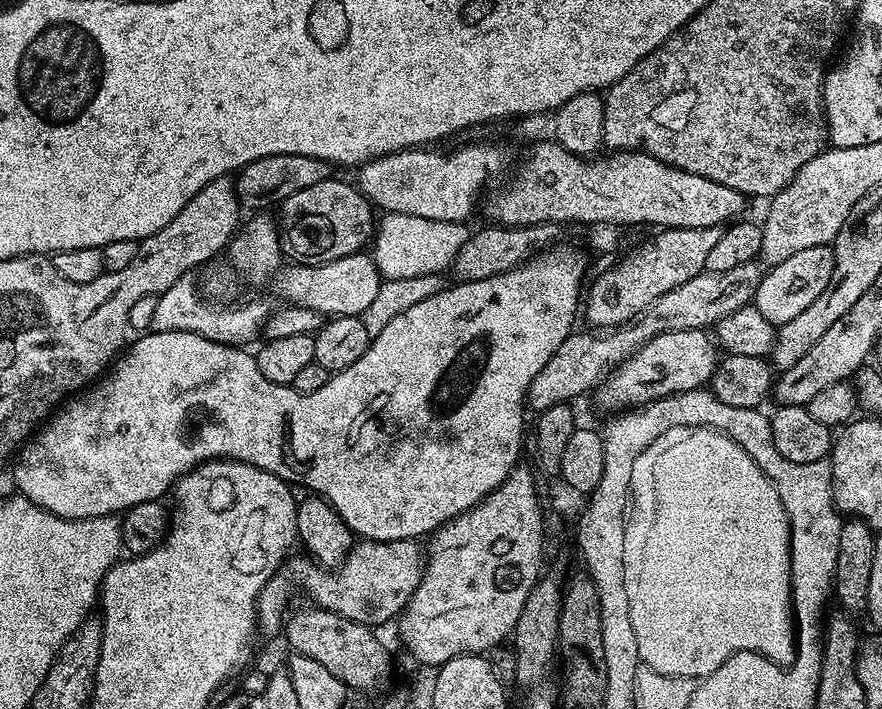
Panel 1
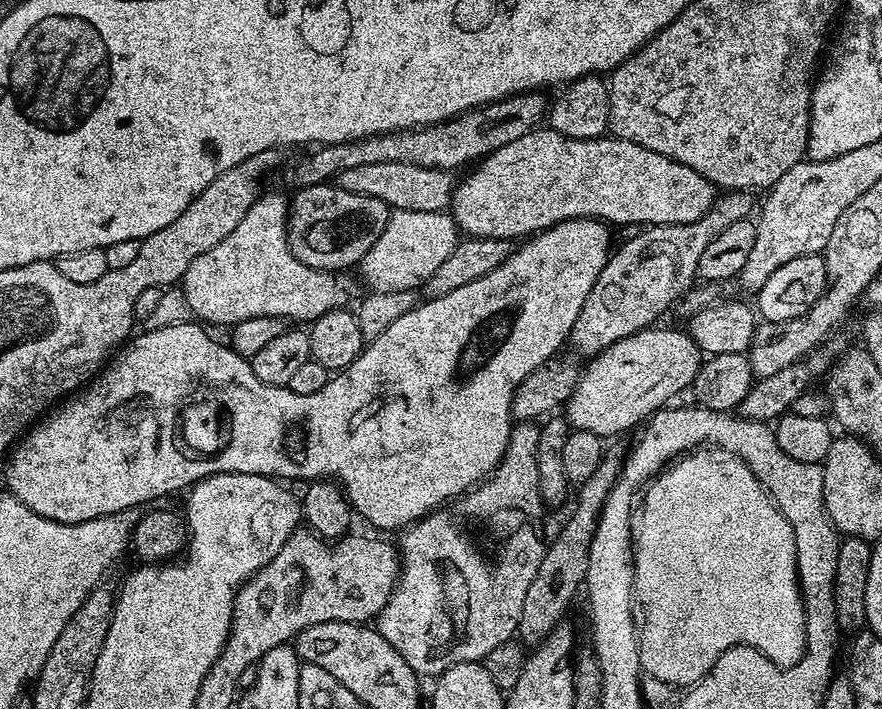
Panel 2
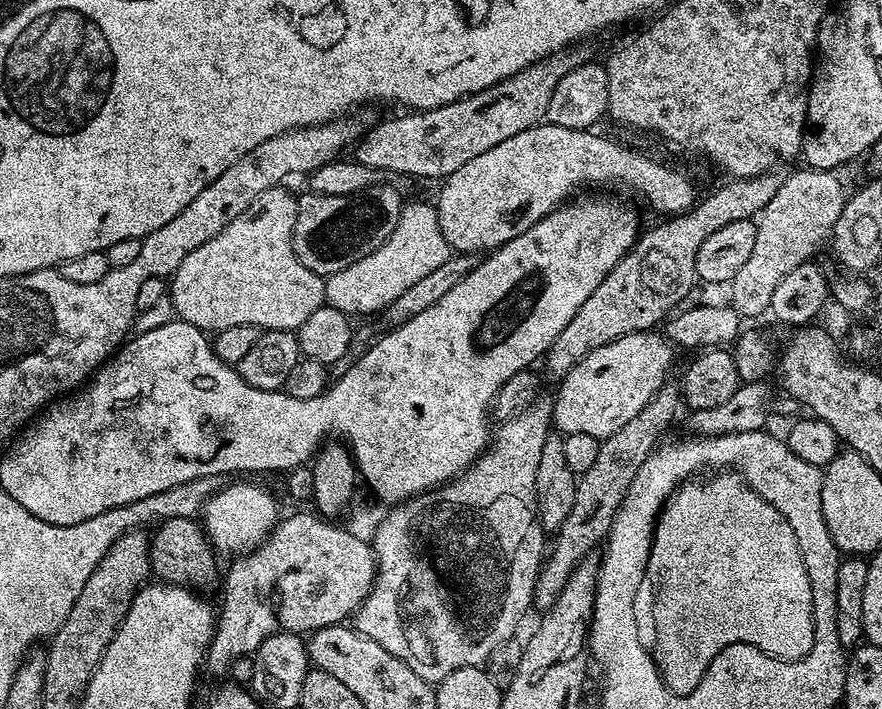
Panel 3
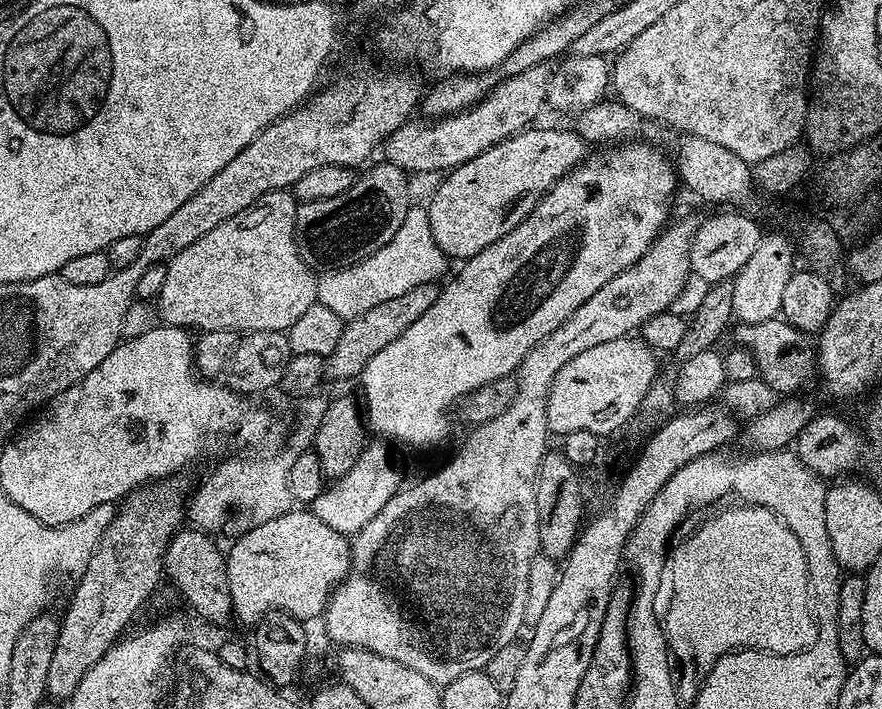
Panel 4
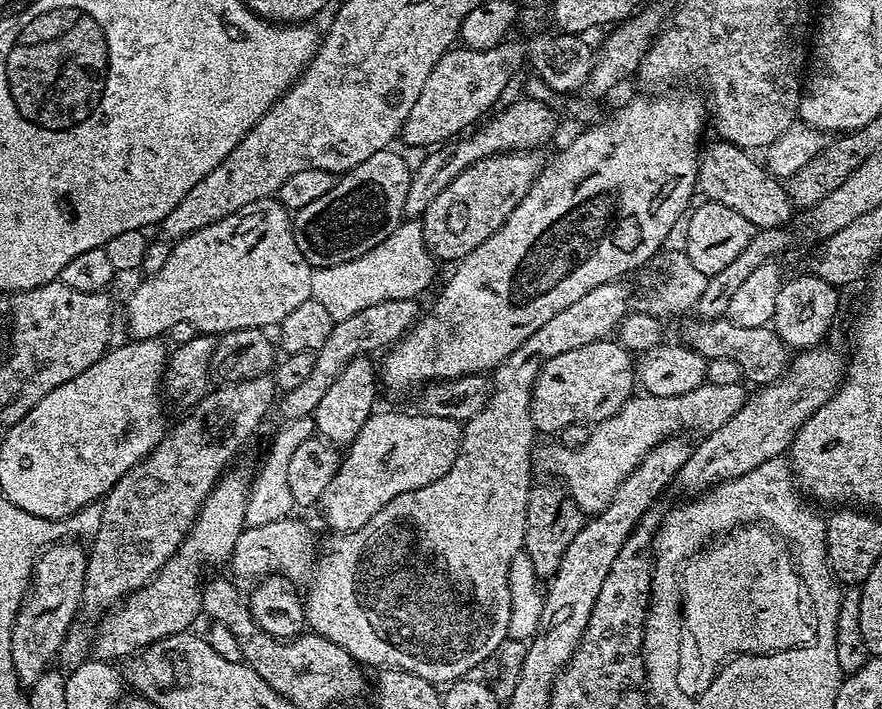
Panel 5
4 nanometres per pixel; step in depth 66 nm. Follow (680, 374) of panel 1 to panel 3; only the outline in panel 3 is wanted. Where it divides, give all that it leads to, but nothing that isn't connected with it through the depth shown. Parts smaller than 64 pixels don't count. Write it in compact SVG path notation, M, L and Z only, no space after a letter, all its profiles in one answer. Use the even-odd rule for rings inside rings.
M649 330L634 332L618 338L614 342L606 342L606 346L598 346L578 362L559 381L560 389L554 395L552 420L564 434L588 434L597 438L614 435L630 418L637 416L651 402L653 396L664 387L669 379L668 371L672 368L673 345L659 331Z

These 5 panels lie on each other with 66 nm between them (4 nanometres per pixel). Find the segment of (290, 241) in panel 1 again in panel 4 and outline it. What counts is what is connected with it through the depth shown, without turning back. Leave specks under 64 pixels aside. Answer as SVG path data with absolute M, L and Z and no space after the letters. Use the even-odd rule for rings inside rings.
M379 163L373 168L365 167L365 172L357 175L354 186L350 186L346 194L338 194L338 198L322 198L322 202L306 202L297 207L296 246L309 268L345 268L374 254L374 250L382 250L382 246L398 234L398 226L402 226L402 218L406 218L410 207L410 176L398 166Z

